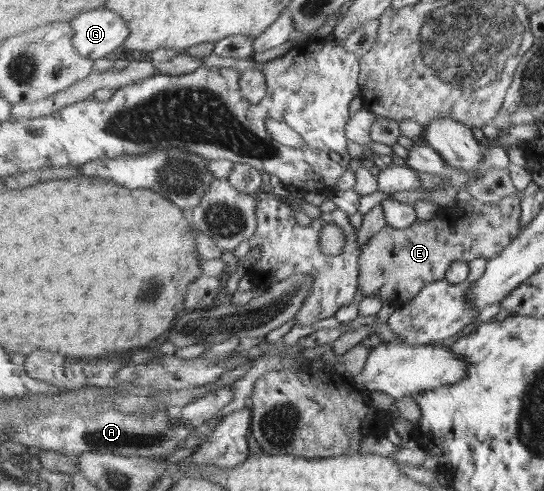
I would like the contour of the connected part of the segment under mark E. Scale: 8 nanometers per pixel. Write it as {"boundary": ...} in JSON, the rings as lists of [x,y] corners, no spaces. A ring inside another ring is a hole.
{"boundary":[[[523,191],[517,195],[503,197],[494,205],[482,205],[473,197],[470,201],[457,200],[455,206],[438,211],[434,219],[415,221],[409,229],[395,229],[385,227],[381,233],[371,237],[371,241],[364,245],[359,256],[359,292],[363,297],[379,297],[383,302],[405,303],[412,301],[427,284],[445,280],[446,271],[457,260],[470,264],[477,258],[493,259],[497,257],[522,230],[521,216]]]}

